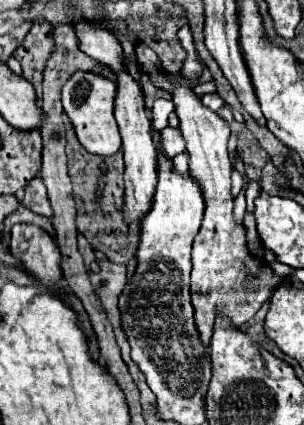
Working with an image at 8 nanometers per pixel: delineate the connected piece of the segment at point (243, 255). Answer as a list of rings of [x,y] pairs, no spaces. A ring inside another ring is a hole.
[[[135,46],[137,62],[141,72],[147,72],[153,78],[157,88],[165,88],[173,92],[175,112],[179,116],[179,128],[185,134],[187,152],[191,154],[189,174],[197,174],[201,188],[205,190],[205,222],[193,242],[193,270],[191,270],[191,304],[195,310],[195,326],[199,332],[199,340],[205,350],[209,350],[211,334],[215,328],[217,316],[227,316],[235,328],[241,328],[249,318],[257,314],[257,310],[267,302],[273,290],[281,284],[281,276],[273,272],[273,268],[251,254],[247,244],[245,226],[237,224],[233,218],[233,194],[231,194],[231,158],[227,150],[229,142],[229,126],[221,120],[213,110],[205,108],[199,98],[187,86],[171,84],[159,72],[159,58],[147,46]]]

